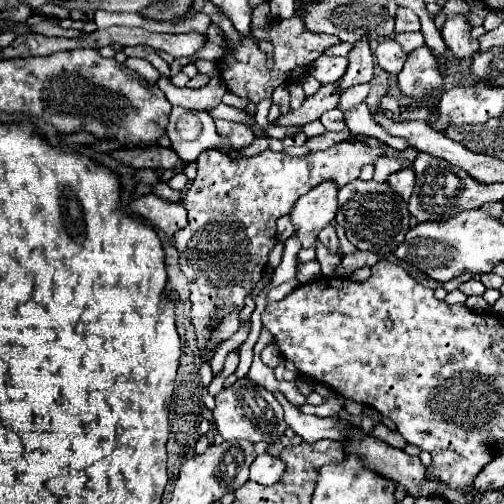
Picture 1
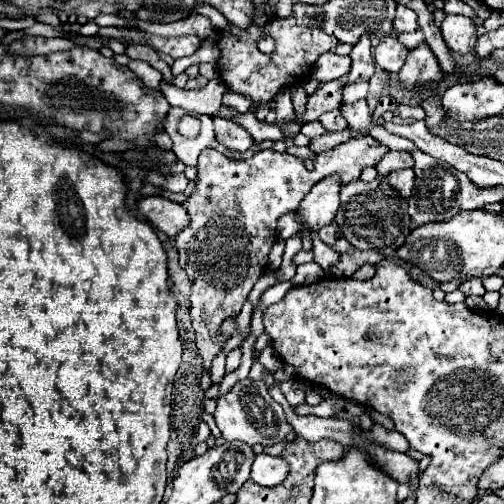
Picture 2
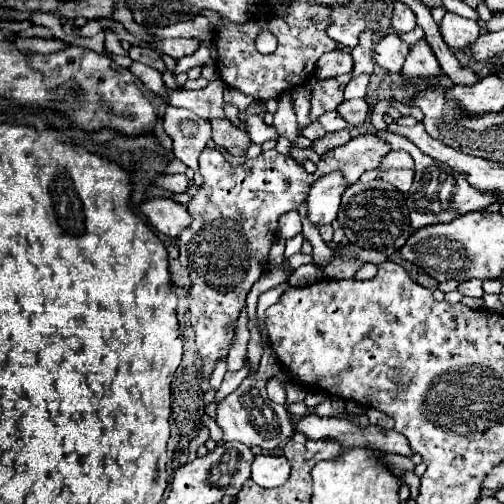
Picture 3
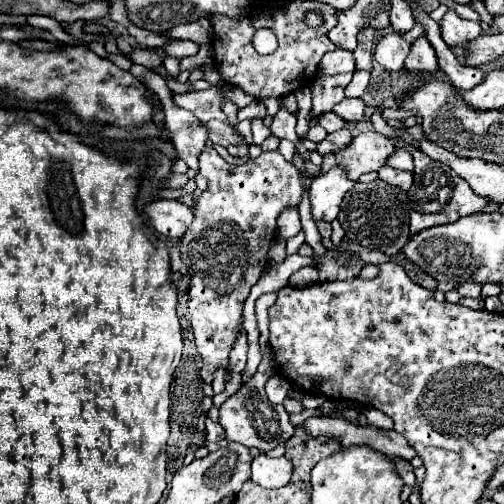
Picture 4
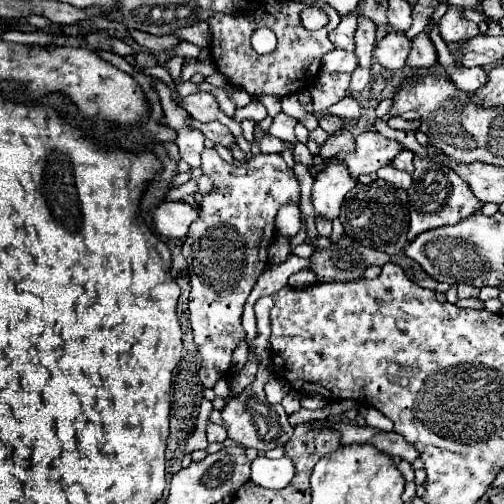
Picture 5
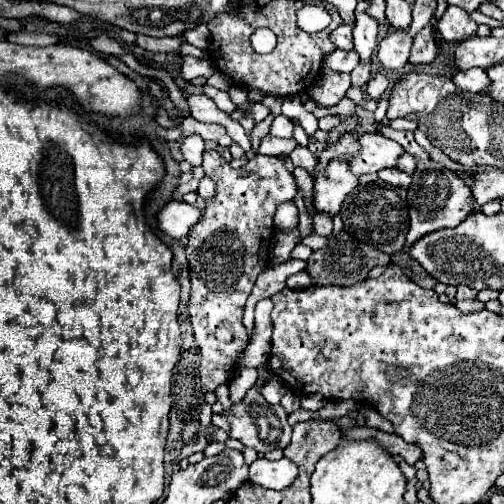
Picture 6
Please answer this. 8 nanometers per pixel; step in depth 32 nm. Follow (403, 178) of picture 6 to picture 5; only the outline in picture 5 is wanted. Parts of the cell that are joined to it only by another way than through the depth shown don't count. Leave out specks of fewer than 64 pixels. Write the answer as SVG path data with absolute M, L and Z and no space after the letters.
M392 166L388 168L380 168L378 170L378 178L380 180L386 180L388 184L396 186L396 188L408 188L412 184L412 176L408 172L402 172L402 170L396 170Z

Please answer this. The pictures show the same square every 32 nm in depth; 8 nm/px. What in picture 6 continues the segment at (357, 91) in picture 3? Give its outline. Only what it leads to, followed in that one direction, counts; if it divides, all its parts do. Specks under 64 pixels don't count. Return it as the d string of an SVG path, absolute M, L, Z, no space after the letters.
M368 62L368 64L358 64L358 66L352 70L352 86L364 88L366 82L370 80L370 70L372 70L372 62Z

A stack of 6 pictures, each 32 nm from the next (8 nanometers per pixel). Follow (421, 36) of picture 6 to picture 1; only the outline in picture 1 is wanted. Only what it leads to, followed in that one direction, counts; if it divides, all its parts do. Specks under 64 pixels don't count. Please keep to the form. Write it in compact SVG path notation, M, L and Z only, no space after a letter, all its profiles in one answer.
M422 46L416 52L408 54L408 60L398 74L398 86L402 94L422 102L428 100L426 96L436 98L440 94L442 74L438 70L436 56L428 46Z

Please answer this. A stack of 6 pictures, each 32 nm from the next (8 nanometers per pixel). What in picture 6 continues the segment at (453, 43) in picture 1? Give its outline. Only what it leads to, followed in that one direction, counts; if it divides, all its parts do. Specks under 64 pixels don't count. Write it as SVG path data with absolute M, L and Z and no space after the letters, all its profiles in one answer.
M448 6L444 16L438 20L438 34L446 42L460 42L476 34L478 24L468 16L466 10L458 6Z

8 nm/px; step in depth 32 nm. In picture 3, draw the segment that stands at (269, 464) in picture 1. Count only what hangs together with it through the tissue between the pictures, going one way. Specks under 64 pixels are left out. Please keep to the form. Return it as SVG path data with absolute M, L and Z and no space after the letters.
M260 454L252 462L252 480L262 488L278 488L290 478L290 462L284 456Z

